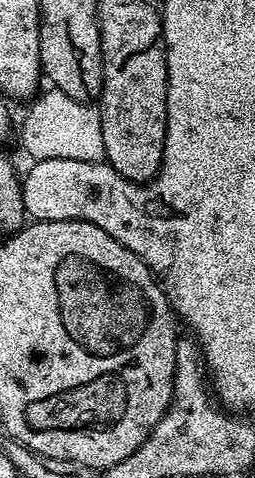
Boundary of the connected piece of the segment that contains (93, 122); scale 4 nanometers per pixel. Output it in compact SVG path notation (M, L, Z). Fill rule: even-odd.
M49 88L32 103L34 104L23 125L20 141L23 149L34 161L66 158L78 162L102 161L104 151L101 110L89 102L72 99L56 88Z

